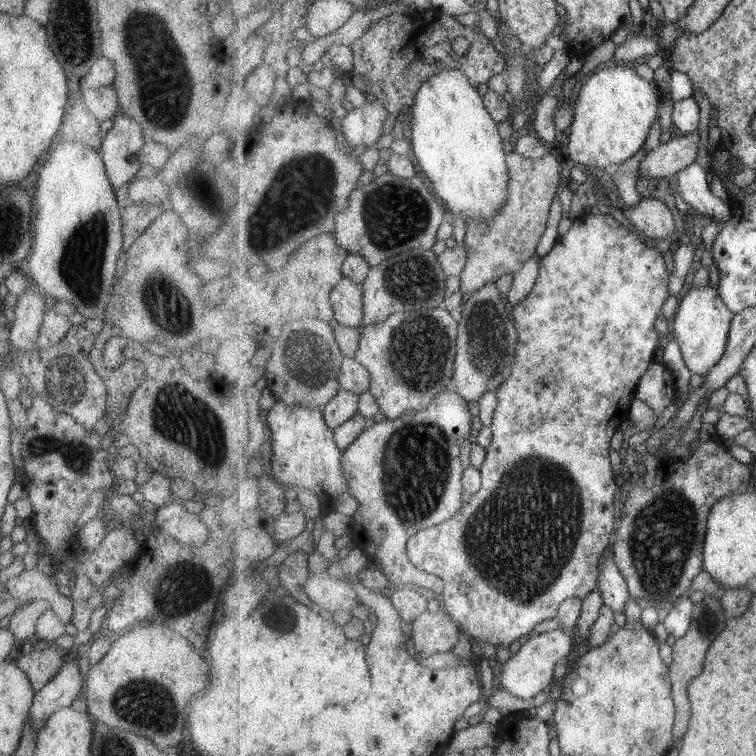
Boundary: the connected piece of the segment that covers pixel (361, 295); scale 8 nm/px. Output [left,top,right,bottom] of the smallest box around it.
[331,277,365,327]

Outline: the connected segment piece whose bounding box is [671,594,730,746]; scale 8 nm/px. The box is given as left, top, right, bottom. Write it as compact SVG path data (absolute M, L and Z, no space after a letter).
M709 594L706 596L699 596L697 597L697 602L695 604L694 620L692 620L692 627L690 628L690 632L688 632L688 634L686 634L684 638L680 638L680 640L677 640L675 643L675 647L676 647L675 648L675 659L676 660L673 666L671 667L671 676L673 679L673 694L674 694L675 702L678 708L678 720L676 722L675 738L678 738L678 740L681 740L681 746L682 746L682 742L684 741L684 736L686 736L686 732L690 730L690 720L692 720L692 700L690 700L690 696L688 696L688 688L690 688L690 684L692 684L692 680L694 680L694 678L698 678L698 676L700 676L700 674L704 672L704 666L706 666L706 656L708 656L708 650L710 650L710 648L712 648L712 644L714 644L714 642L718 640L718 636L720 636L720 634L722 634L722 632L726 630L726 626L728 626L728 622L730 622L728 618L730 617L728 615L728 612L726 611L726 608L724 608L724 604L722 604L722 598L720 598L718 595L712 596Z

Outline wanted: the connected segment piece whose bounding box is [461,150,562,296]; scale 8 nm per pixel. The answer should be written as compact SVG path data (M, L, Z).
M516 150L507 159L512 177L511 198L502 214L488 223L477 220L465 222L469 226L466 235L469 261L461 277L466 296L473 295L487 284L498 282L504 274L518 274L524 264L536 256L540 240L548 230L550 210L562 180L562 163L554 154L548 153L539 159L529 159Z

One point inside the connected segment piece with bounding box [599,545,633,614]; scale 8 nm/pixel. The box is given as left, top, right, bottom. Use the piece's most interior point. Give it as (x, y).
(614, 587)

